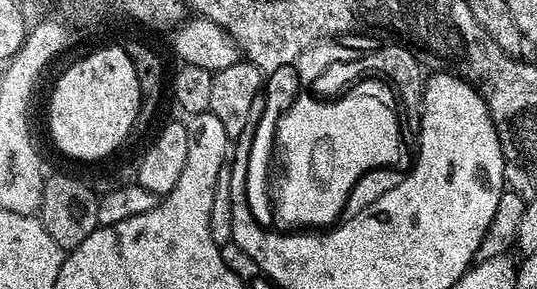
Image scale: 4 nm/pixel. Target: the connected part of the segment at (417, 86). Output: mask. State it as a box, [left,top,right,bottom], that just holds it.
[311,45,424,136]

